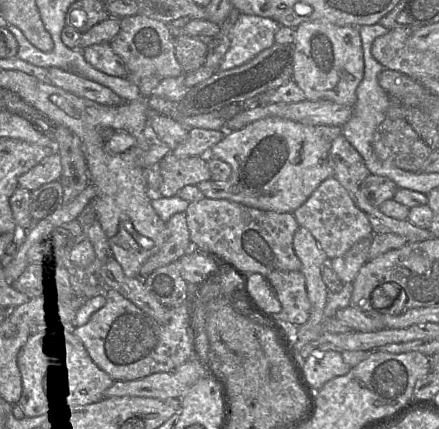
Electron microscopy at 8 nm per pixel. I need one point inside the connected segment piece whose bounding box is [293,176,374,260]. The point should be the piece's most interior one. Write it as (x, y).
(329, 214)

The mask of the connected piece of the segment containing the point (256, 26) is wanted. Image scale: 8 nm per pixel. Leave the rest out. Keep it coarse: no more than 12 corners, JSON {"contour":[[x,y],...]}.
{"contour":[[239,13],[219,70],[234,69],[275,42],[280,24]]}

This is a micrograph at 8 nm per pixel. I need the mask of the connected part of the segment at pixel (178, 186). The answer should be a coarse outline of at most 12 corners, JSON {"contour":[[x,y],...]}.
{"contour":[[171,153],[157,166],[158,193],[172,197],[211,180],[205,157]]}

